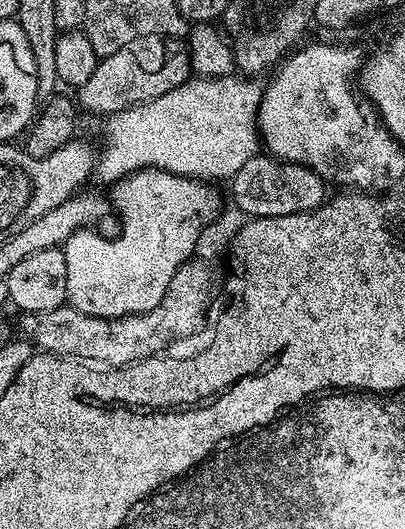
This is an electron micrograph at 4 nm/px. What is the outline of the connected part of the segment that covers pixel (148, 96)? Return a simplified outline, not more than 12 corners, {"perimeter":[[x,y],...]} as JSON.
{"perimeter":[[179,40],[126,43],[97,60],[78,105],[101,115],[189,77]]}

